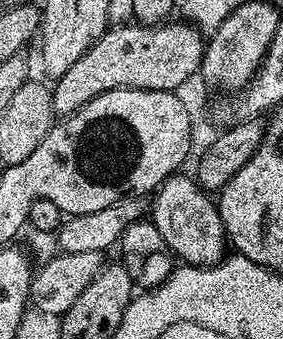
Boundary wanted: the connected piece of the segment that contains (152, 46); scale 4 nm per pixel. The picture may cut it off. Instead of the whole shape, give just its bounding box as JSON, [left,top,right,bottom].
[51,22,206,118]

